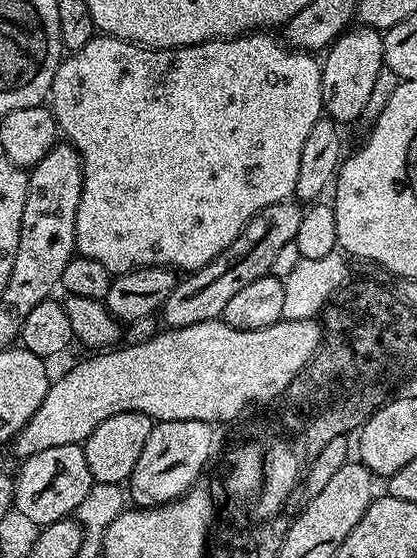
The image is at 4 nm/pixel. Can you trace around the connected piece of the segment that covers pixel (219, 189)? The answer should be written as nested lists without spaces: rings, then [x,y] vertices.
[[[251,31],[241,37],[223,37],[216,41],[205,41],[195,45],[185,45],[175,49],[151,49],[145,45],[134,45],[130,41],[125,41],[119,37],[107,37],[105,35],[95,35],[91,41],[84,43],[84,47],[73,50],[69,55],[63,56],[58,65],[56,75],[52,79],[50,96],[48,98],[49,108],[52,110],[54,118],[58,121],[58,127],[61,136],[82,157],[82,194],[80,195],[80,207],[76,207],[76,243],[74,244],[77,256],[96,259],[96,263],[104,263],[112,275],[127,273],[133,269],[146,269],[150,265],[161,265],[169,267],[175,271],[193,271],[203,269],[208,263],[212,263],[222,254],[226,248],[232,244],[240,235],[240,231],[257,215],[264,211],[264,207],[272,207],[281,201],[289,201],[294,197],[294,188],[296,179],[300,175],[300,154],[304,148],[305,141],[308,140],[308,134],[312,127],[324,115],[322,108],[322,67],[317,56],[311,55],[301,49],[292,49],[286,44],[281,36],[273,37],[270,31]]]

